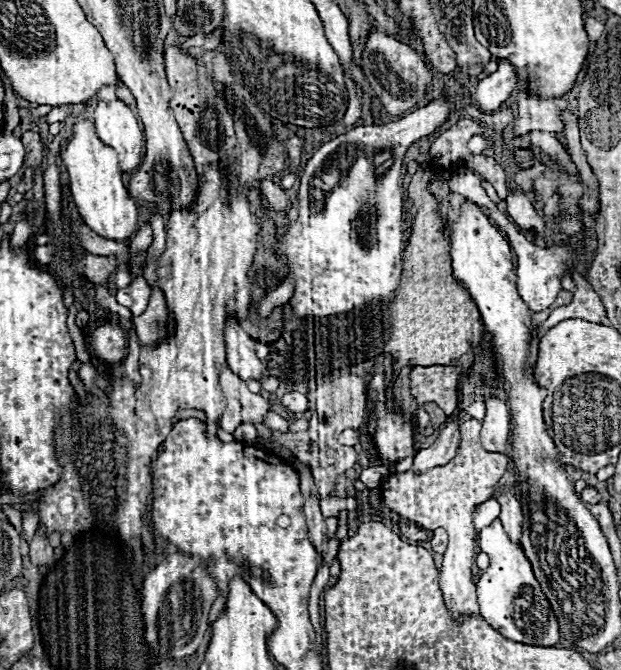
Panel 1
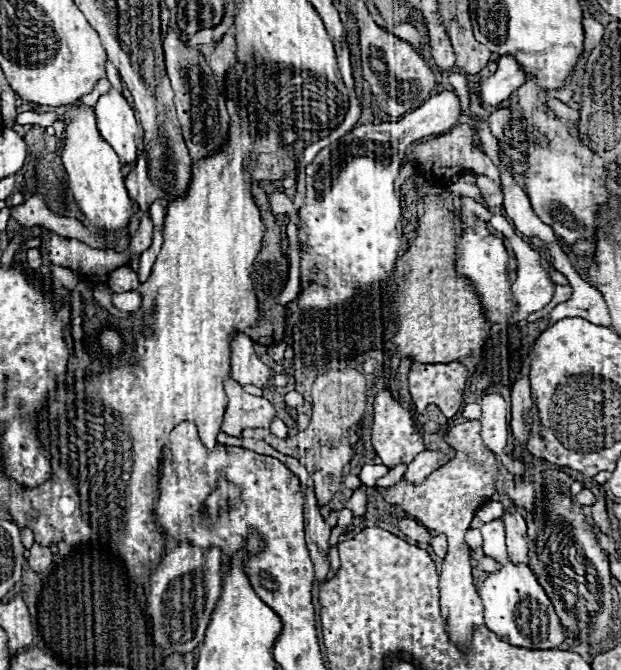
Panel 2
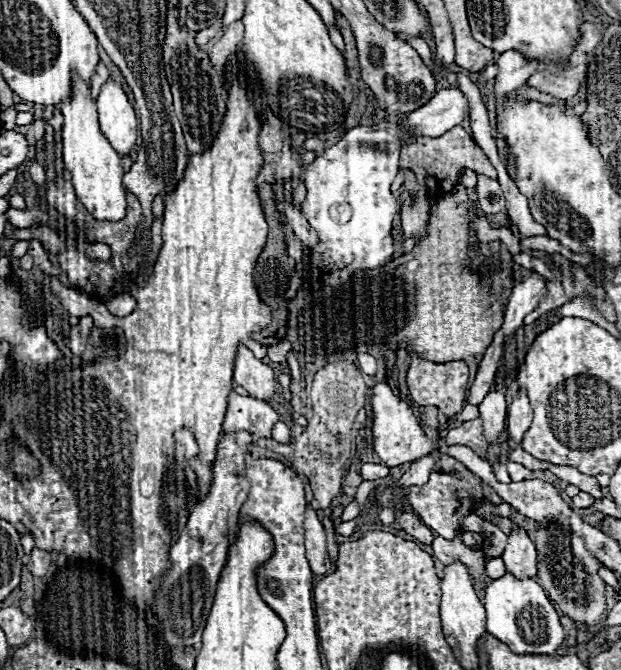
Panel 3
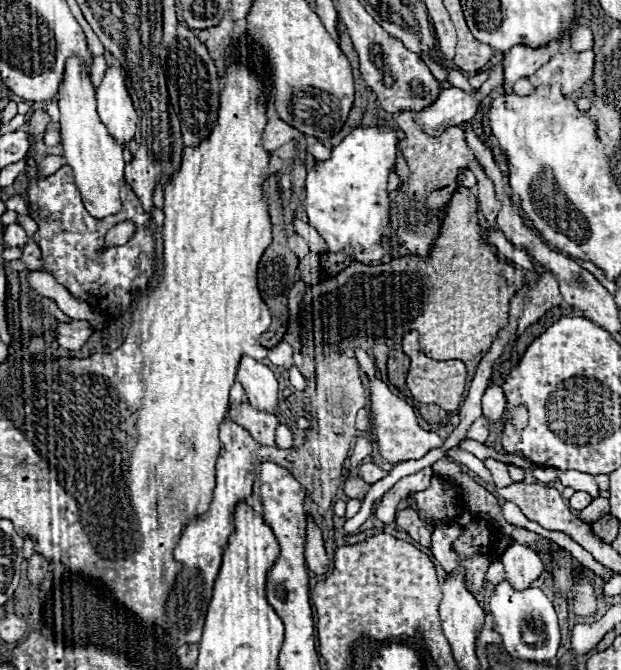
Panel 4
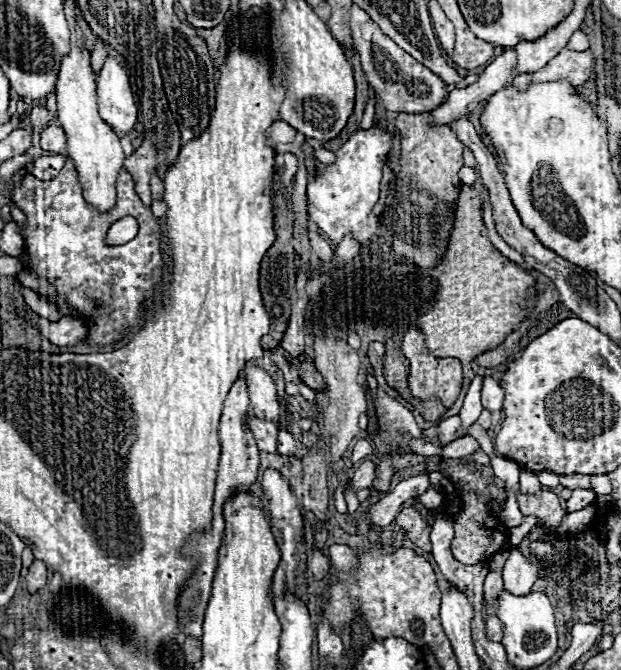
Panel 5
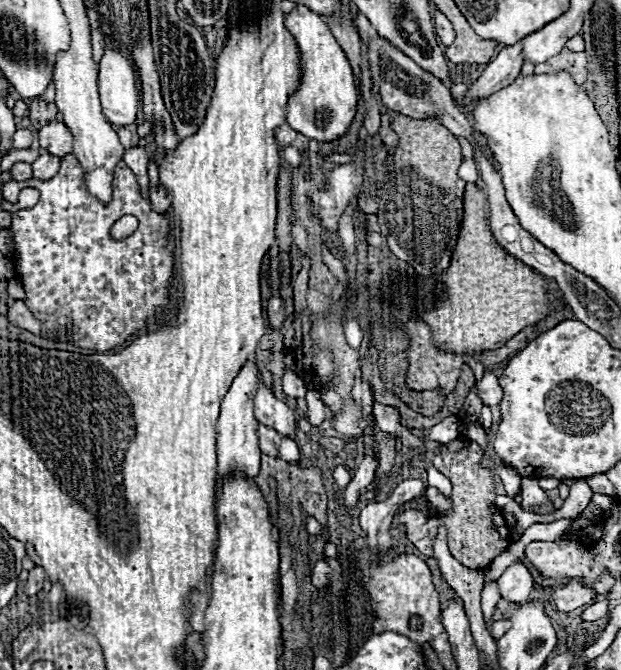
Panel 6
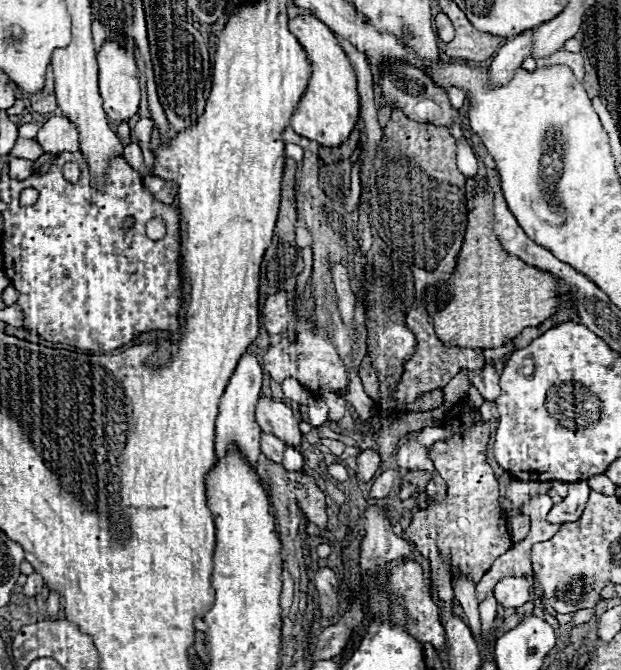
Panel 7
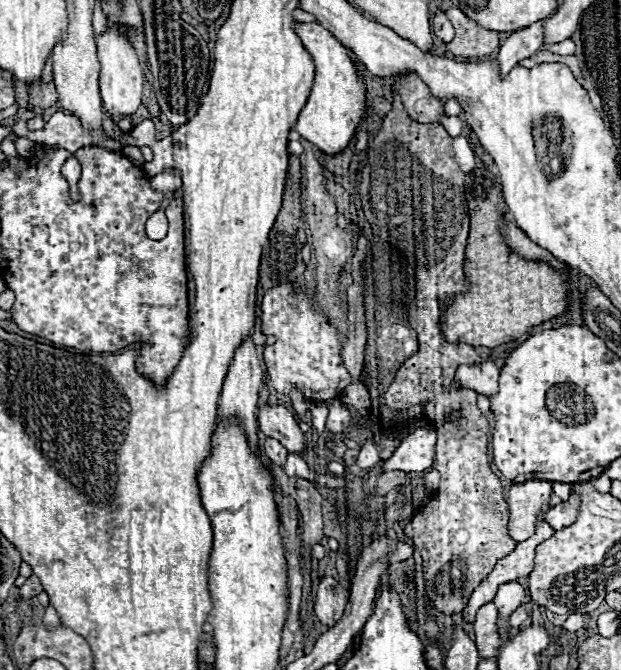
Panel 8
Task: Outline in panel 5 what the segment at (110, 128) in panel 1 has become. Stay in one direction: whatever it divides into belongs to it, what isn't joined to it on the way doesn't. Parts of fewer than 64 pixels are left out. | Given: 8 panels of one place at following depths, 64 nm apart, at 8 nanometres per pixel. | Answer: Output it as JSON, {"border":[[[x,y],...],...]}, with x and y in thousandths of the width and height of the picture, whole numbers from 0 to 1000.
{"border":[[[174,84],[158,110],[158,161],[190,203],[206,200],[219,185],[222,158],[213,140],[209,107],[187,87]]]}

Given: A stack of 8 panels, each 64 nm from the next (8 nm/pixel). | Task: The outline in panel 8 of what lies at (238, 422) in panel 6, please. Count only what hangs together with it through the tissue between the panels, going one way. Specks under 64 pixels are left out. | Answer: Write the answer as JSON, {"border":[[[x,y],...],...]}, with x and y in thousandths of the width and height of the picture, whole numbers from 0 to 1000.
{"border":[[[399,501],[377,525],[377,534],[367,546],[367,558],[361,564],[361,576],[357,576],[357,588],[354,588],[354,597],[351,597],[351,615],[357,624],[383,624],[396,651],[399,651],[399,660],[403,666],[412,672],[415,666],[415,639],[412,639],[412,600],[415,600],[415,582],[422,576],[422,552],[419,552],[419,543],[415,543],[415,531],[412,531],[412,522],[409,522],[409,510],[406,504]]]}

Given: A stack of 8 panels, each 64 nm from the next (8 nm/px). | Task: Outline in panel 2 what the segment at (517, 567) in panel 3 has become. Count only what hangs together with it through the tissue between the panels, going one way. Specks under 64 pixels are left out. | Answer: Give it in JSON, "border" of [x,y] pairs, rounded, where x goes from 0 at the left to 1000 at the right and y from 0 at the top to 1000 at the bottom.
{"border":[[[821,752],[808,776],[815,785],[815,818],[821,839],[853,845],[853,803],[847,797],[847,779],[841,767],[828,758],[828,752]]]}

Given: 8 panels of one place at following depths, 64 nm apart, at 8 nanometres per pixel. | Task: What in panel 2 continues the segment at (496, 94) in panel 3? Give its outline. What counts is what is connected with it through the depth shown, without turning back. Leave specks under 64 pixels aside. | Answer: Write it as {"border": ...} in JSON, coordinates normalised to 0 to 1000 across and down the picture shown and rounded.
{"border":[[[824,81],[805,84],[802,104],[773,125],[776,155],[802,158],[805,152],[818,149],[821,140],[831,137],[847,119],[850,119],[850,107],[831,93]]]}

